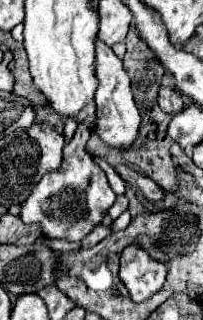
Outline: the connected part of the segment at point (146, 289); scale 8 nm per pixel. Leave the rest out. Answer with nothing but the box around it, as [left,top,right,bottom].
[119,245,167,303]

